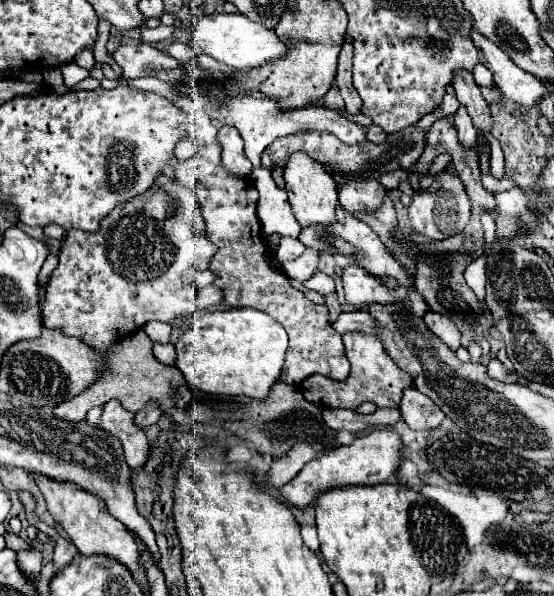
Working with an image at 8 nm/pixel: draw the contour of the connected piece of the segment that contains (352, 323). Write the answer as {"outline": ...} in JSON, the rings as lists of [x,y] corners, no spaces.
{"outline":[[[355,310],[355,312],[343,312],[339,318],[333,322],[333,328],[339,334],[351,332],[351,330],[363,330],[367,334],[373,334],[373,318],[369,318],[367,312]]]}

